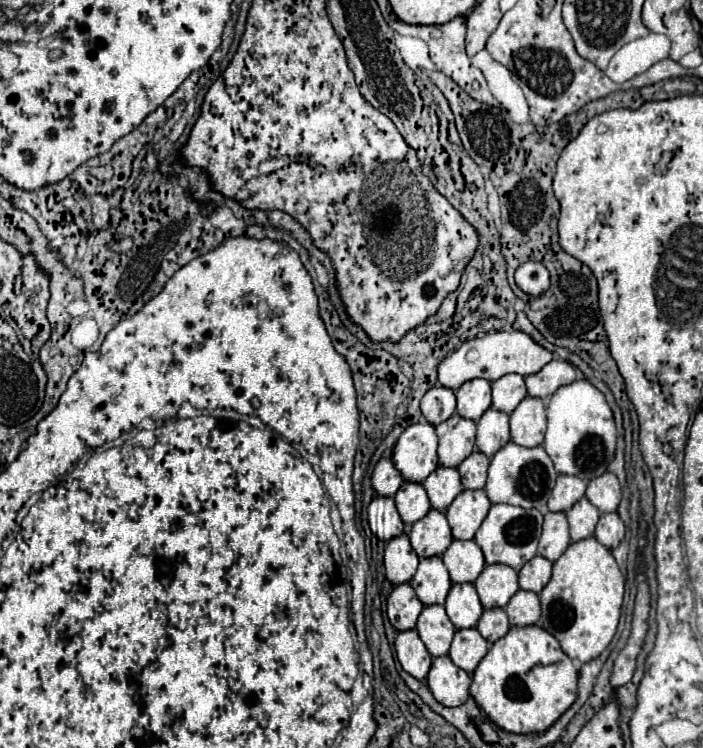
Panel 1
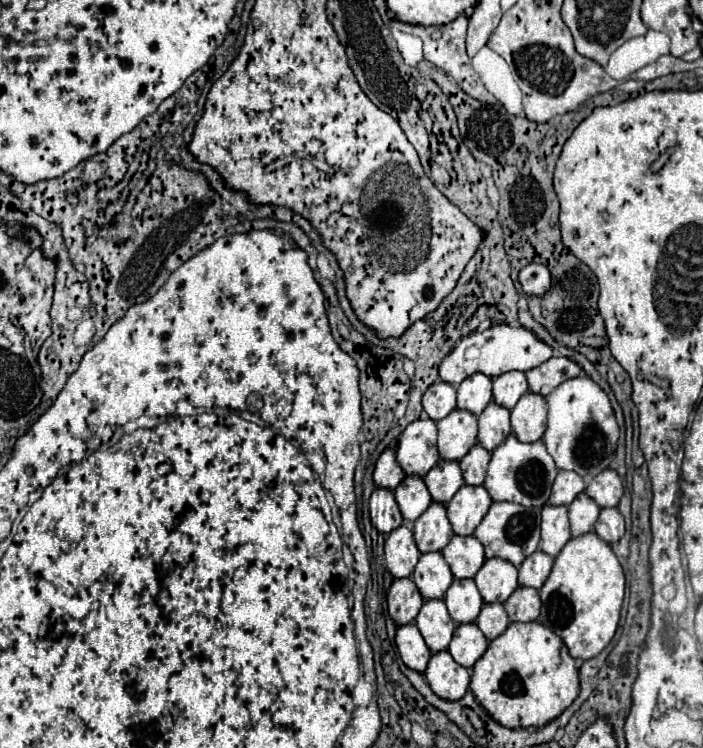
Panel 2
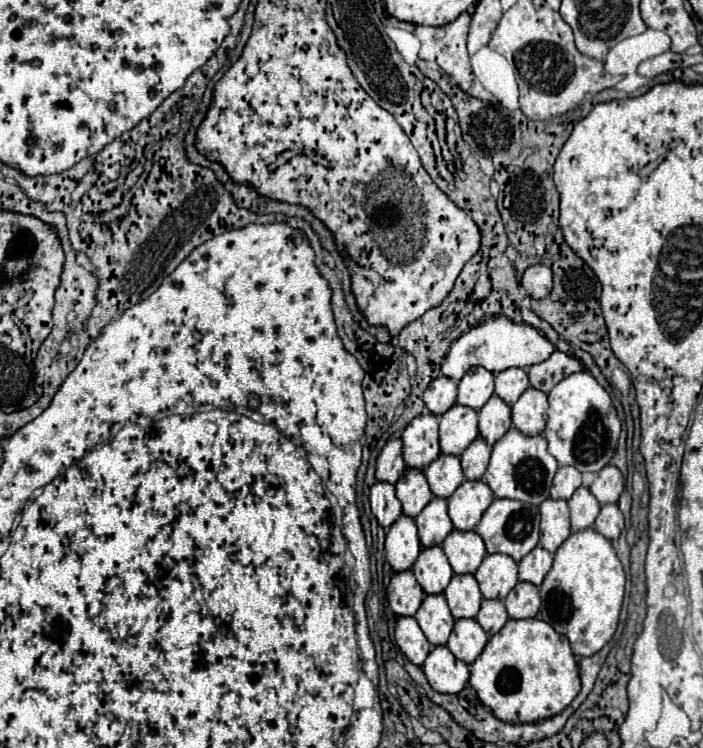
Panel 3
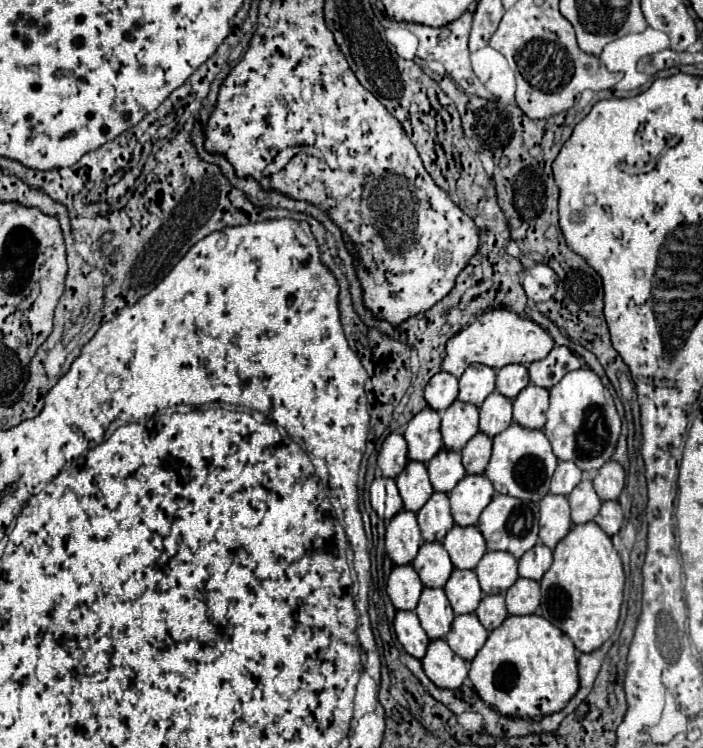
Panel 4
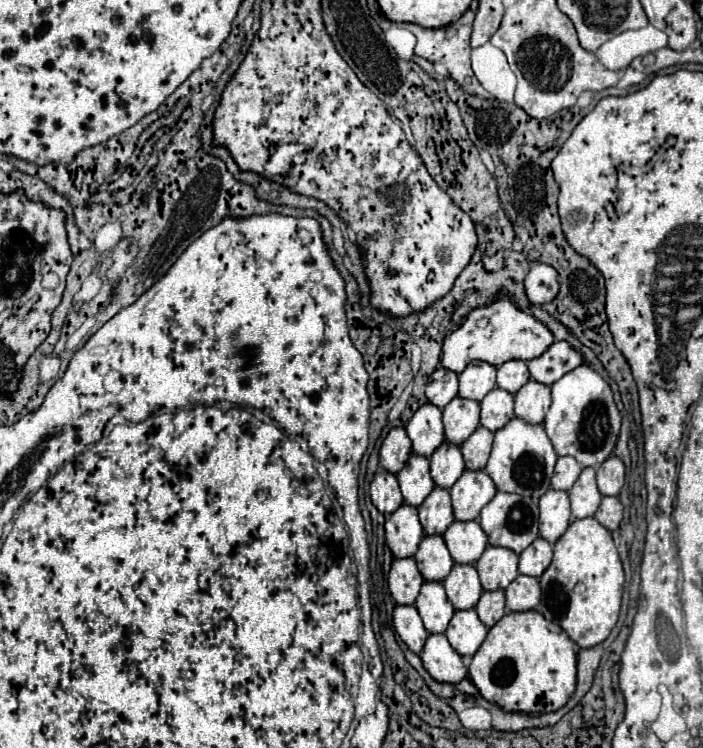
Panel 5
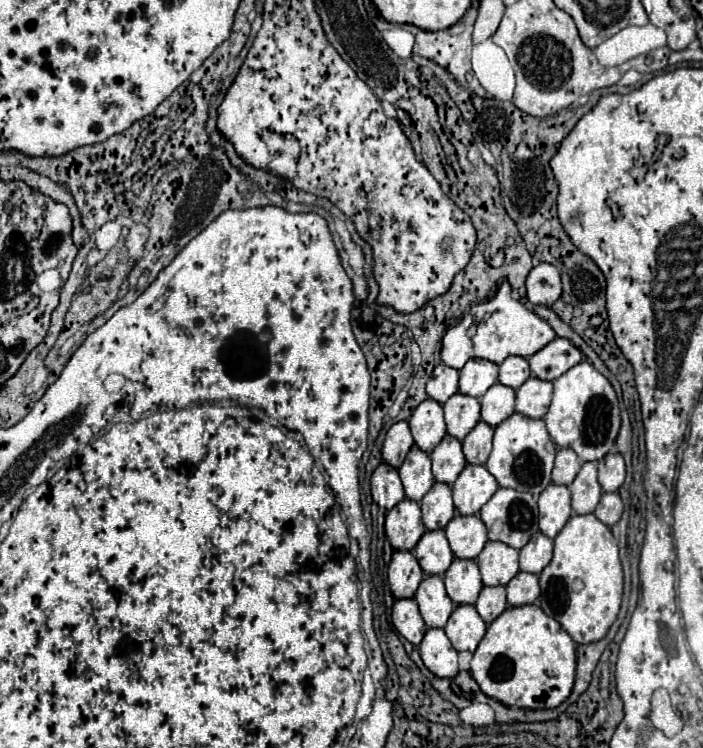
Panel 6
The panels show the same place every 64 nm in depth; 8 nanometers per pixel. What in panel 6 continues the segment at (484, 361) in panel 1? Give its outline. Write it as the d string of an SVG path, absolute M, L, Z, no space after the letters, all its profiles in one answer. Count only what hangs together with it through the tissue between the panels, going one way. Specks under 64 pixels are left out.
M500 288L494 298L474 304L464 318L448 328L442 338L442 362L460 370L470 358L484 358L502 364L508 356L532 356L556 338L552 326L534 314L524 302L514 300L510 288Z

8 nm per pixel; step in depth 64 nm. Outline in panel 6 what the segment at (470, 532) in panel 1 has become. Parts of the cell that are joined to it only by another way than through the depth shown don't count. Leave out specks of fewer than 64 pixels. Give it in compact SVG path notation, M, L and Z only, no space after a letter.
M466 464L456 482L452 484L454 506L460 514L478 514L498 488L500 486L496 478L486 470L486 466Z

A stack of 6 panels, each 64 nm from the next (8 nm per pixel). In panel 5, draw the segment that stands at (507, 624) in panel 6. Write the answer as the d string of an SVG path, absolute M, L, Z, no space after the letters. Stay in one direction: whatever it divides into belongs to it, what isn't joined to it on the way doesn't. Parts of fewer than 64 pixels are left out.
M536 610L508 612L488 630L486 640L472 658L468 676L486 700L508 708L508 712L552 712L562 708L576 688L576 644L556 622L546 620Z

